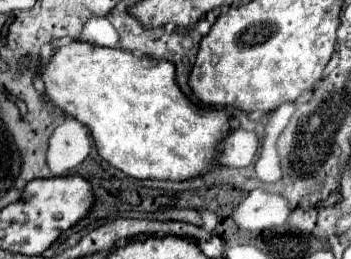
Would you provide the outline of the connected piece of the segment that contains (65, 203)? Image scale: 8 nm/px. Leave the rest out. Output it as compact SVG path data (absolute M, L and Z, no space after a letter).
M67 175L67 177L49 177L49 179L35 179L25 187L23 193L23 201L41 211L41 213L49 213L53 217L55 227L59 227L61 231L73 227L75 223L79 223L81 219L85 219L89 215L89 211L95 205L95 195L93 195L93 187L91 183L81 177L81 175Z

